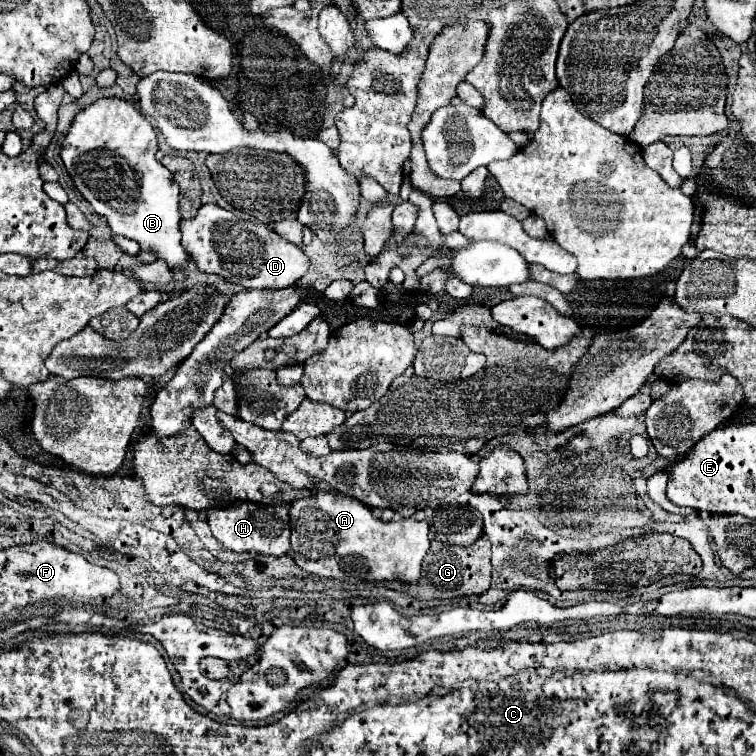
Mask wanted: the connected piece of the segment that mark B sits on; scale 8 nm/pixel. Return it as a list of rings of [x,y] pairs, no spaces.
[[[109,97],[97,99],[83,111],[79,111],[63,139],[61,145],[61,159],[79,189],[79,193],[93,205],[93,209],[103,215],[113,233],[135,239],[141,249],[149,249],[157,253],[169,267],[179,267],[189,261],[185,249],[181,245],[181,231],[179,231],[179,185],[175,183],[169,169],[165,169],[157,159],[155,153],[159,151],[159,139],[153,125],[125,99]]]

